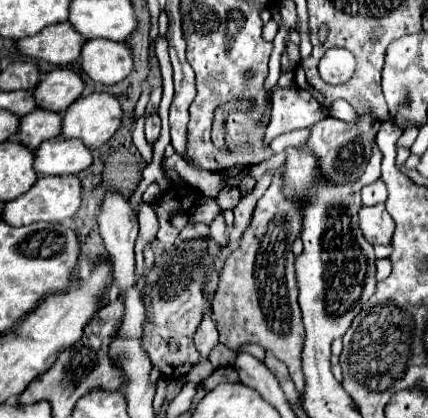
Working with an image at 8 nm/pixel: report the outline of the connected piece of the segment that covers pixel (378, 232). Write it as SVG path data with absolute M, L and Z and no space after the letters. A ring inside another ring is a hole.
M377 203L373 207L365 207L359 211L359 225L363 229L365 239L371 245L389 245L393 237L395 223L391 221L391 215L387 213L383 203Z

